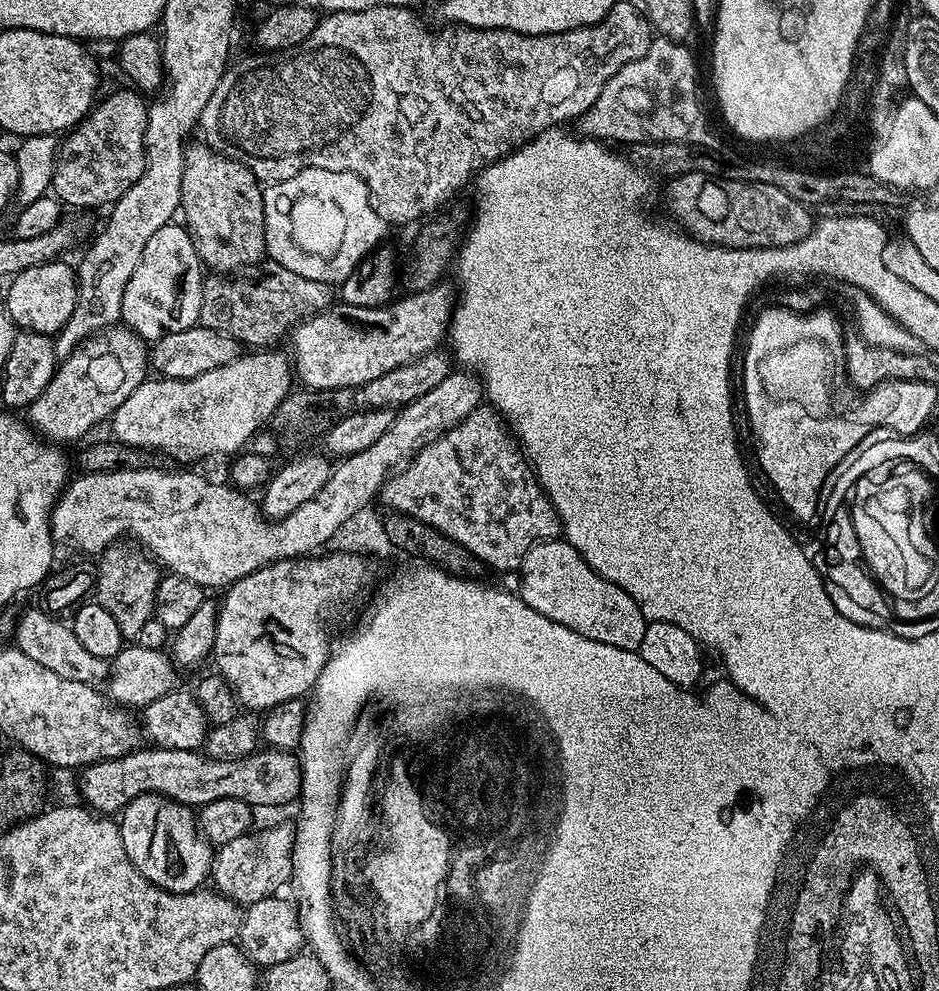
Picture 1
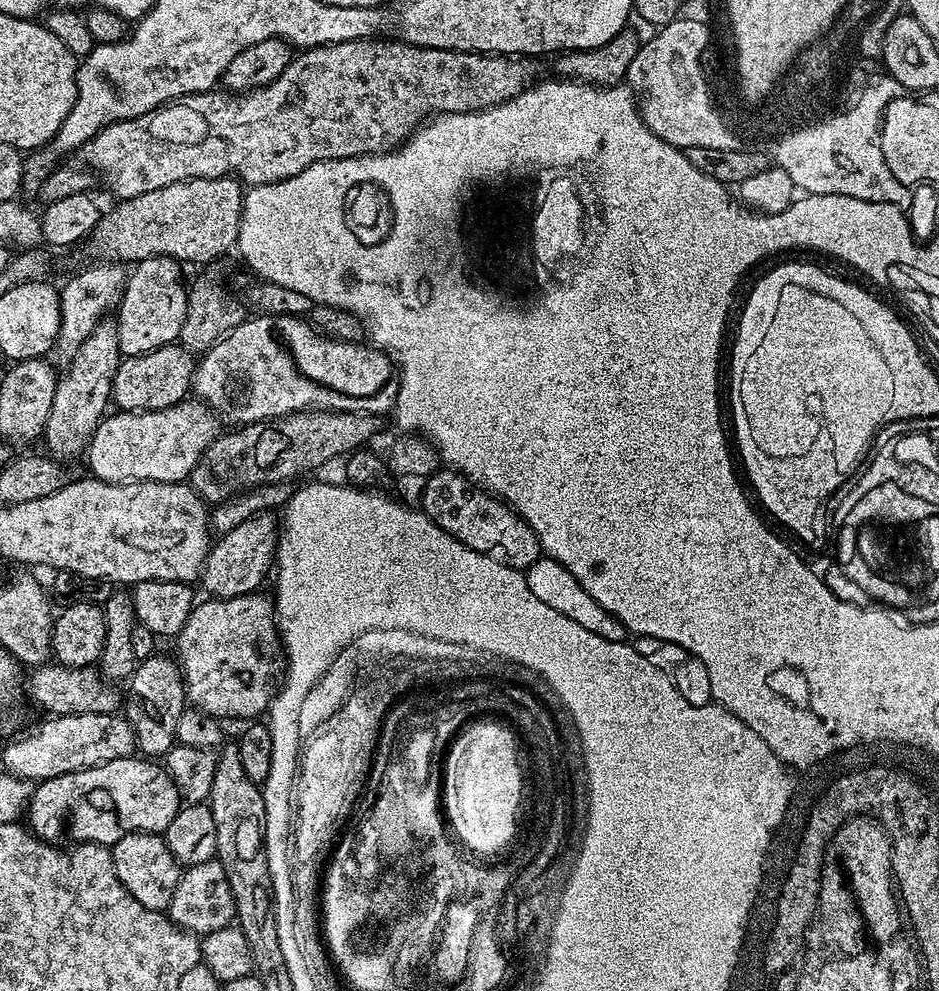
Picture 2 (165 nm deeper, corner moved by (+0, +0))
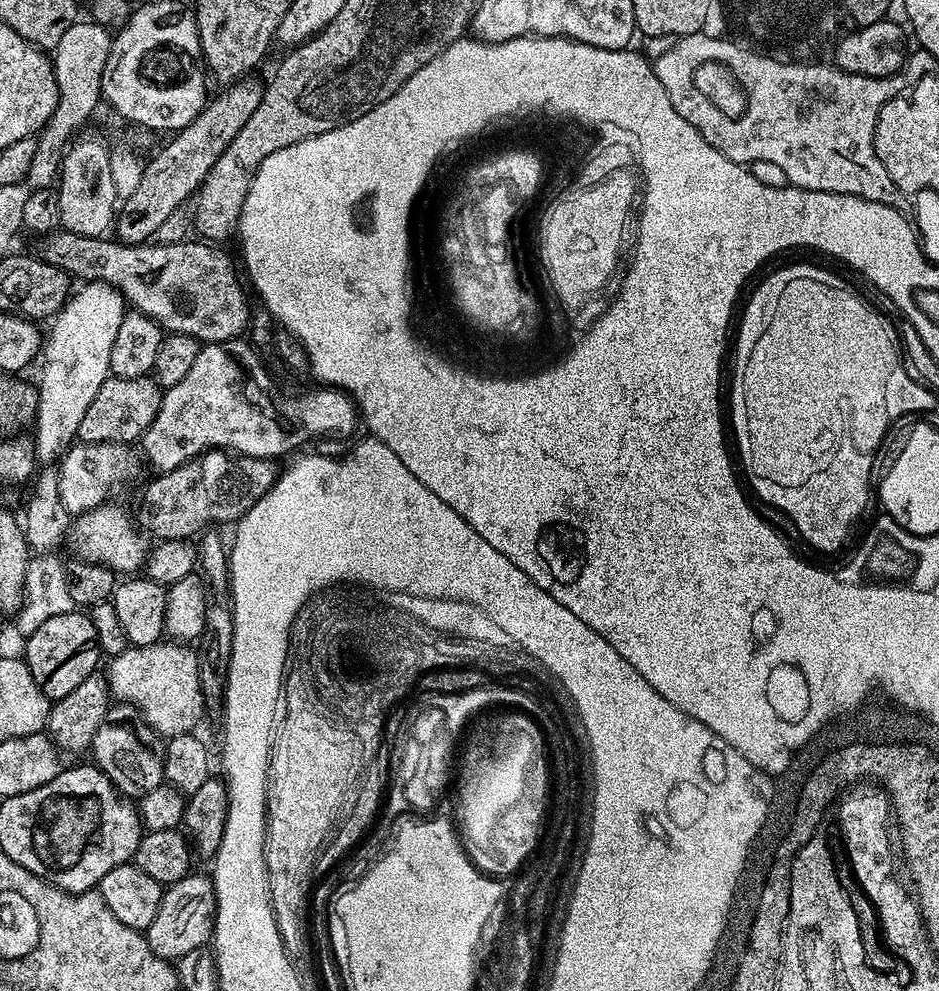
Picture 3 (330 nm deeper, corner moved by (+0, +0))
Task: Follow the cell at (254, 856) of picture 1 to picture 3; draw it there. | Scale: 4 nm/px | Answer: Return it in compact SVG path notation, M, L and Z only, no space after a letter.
M189 874L164 888L158 914L146 929L146 939L153 955L160 960L175 962L186 954L201 951L211 941L212 925L216 917L216 895L207 875Z

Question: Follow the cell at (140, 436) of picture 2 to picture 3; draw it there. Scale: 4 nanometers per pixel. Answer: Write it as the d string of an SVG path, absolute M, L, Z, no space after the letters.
M73 443L58 461L58 490L62 506L69 517L81 516L92 508L101 507L112 492L115 484L120 484L132 472L129 449L123 444L81 444Z

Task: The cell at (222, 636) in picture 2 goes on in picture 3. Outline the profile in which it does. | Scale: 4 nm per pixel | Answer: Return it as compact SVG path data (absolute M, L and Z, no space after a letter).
M161 642L142 646L128 647L125 652L107 661L106 679L109 693L116 696L121 705L131 706L142 715L157 737L171 738L187 736L197 731L200 719L204 716L206 701L200 691L200 671L196 653L187 643Z

